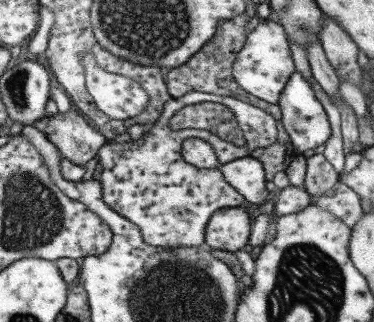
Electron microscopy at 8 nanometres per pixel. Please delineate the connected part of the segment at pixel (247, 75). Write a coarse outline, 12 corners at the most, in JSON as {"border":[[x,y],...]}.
{"border":[[274,17],[250,31],[234,63],[237,83],[277,104],[296,72]]}

